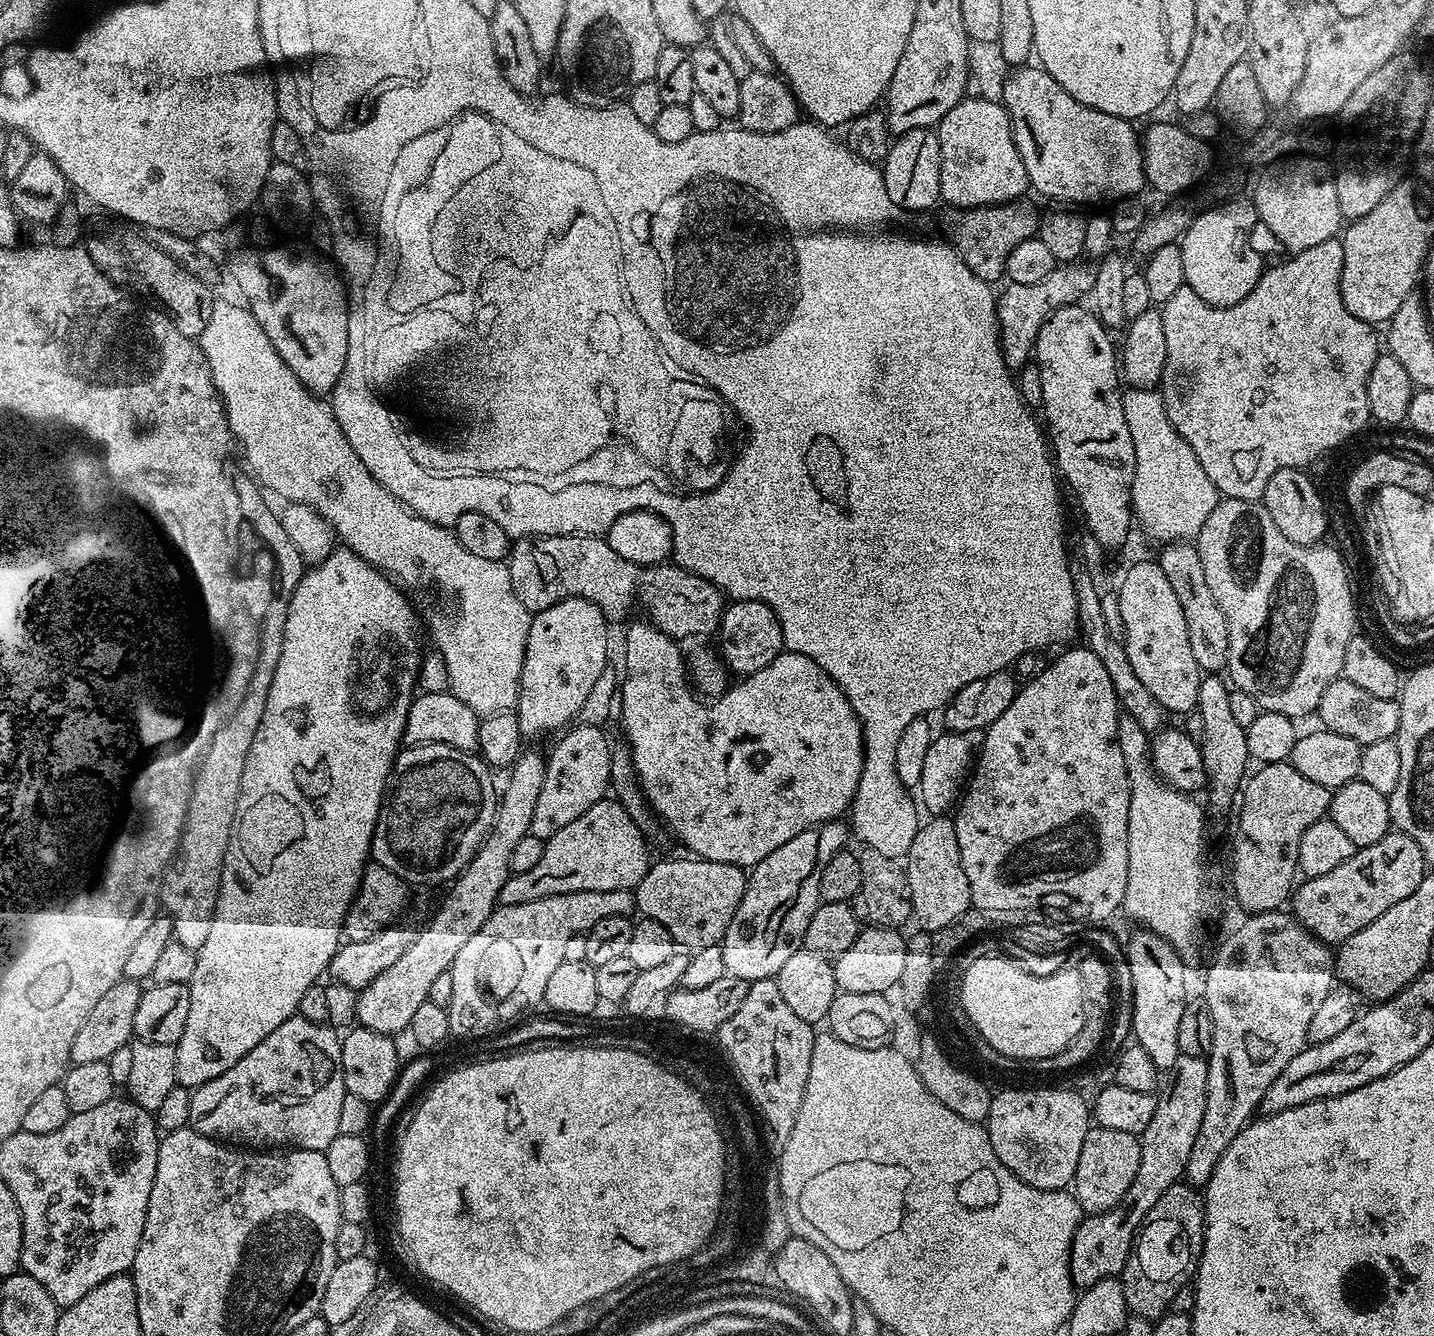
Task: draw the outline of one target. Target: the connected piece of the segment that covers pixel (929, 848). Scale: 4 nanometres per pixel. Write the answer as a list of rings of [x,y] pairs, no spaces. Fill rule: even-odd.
[[[928,818],[921,823],[920,835],[914,838],[906,857],[906,869],[912,916],[921,929],[935,934],[972,908],[970,882],[966,882],[966,870],[962,870],[958,834],[951,819]]]

